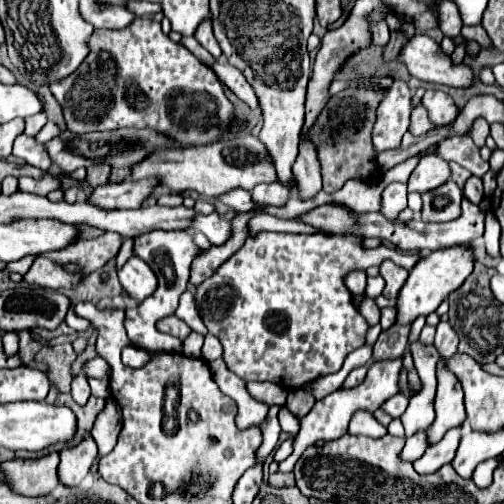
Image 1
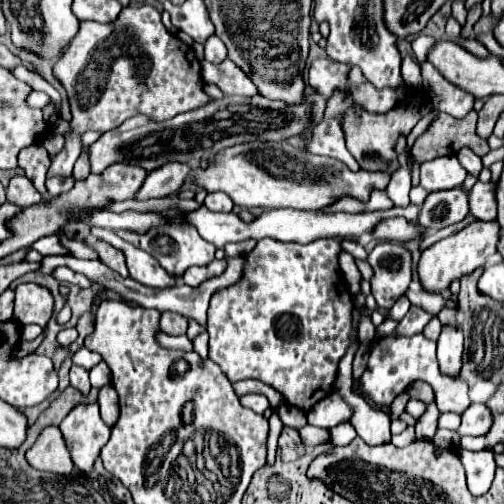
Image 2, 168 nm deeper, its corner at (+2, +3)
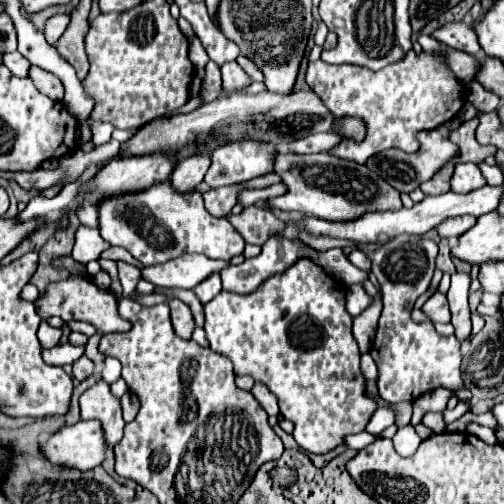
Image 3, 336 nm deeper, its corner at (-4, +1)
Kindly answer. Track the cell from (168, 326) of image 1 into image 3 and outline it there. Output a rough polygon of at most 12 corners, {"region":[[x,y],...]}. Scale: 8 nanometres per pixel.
{"region":[[172,298],[170,316],[174,332],[188,340],[194,332],[194,318],[182,300]]}

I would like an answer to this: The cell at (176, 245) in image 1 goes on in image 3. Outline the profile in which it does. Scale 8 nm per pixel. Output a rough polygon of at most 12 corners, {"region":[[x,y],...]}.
{"region":[[168,182],[104,198],[102,238],[138,260],[230,262],[244,238]]}

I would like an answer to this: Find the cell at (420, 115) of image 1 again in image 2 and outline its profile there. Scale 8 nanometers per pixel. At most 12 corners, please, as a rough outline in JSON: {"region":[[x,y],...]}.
{"region":[[478,112],[440,114],[412,148],[412,186],[426,160],[462,148],[484,156],[490,146],[476,134]]}

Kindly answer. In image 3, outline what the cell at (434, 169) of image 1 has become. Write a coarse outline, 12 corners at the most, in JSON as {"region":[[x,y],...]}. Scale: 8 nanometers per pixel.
{"region":[[456,164],[450,178],[452,192],[486,186],[476,164]]}

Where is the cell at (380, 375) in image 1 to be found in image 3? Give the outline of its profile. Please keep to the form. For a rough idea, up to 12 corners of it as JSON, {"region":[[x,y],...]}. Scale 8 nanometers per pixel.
{"region":[[436,242],[370,254],[384,310],[370,354],[386,402],[464,388],[460,342],[410,318]]}

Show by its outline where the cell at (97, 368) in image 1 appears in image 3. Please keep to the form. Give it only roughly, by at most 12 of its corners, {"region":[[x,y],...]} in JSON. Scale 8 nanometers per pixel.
{"region":[[64,344],[42,350],[46,364],[64,366],[84,354],[84,346]]}

